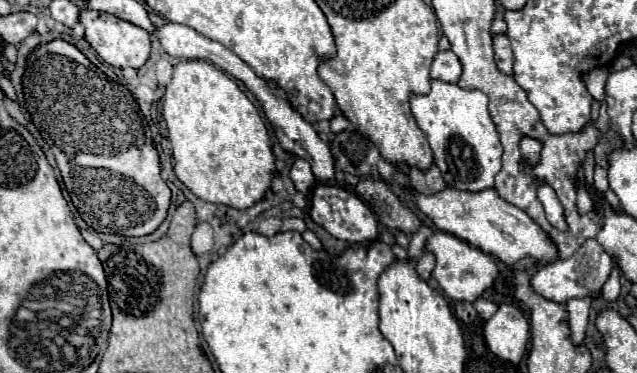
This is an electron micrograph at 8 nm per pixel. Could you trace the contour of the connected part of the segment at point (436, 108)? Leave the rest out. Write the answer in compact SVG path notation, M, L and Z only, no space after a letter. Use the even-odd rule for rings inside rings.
M432 80L428 94L414 94L410 98L412 114L426 134L434 164L440 168L448 186L458 190L486 190L494 186L494 176L500 172L502 144L488 112L488 96L480 90L464 90L458 84Z

